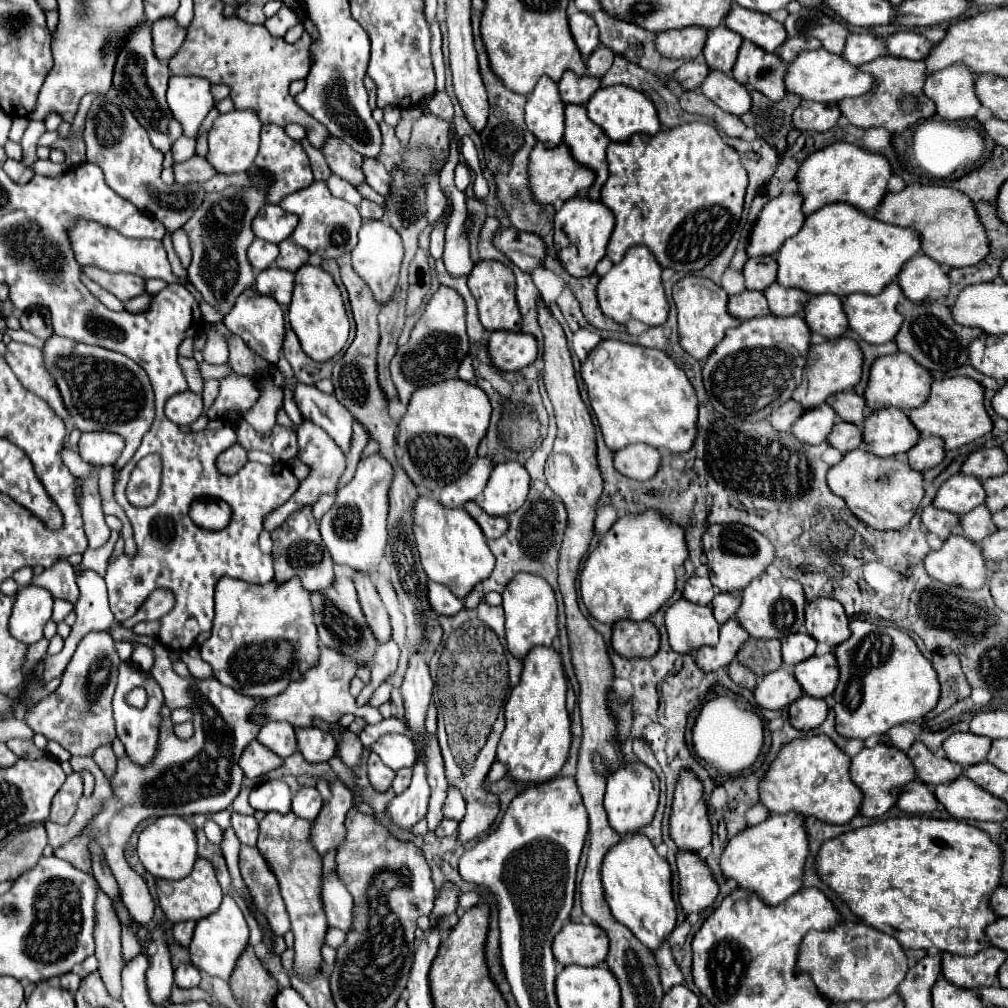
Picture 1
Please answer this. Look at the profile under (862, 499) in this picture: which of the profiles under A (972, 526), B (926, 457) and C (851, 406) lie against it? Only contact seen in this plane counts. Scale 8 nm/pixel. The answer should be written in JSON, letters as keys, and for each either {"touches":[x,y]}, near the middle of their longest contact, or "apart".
{"A":"apart","B":{"touches":[913,466]},"C":"apart"}

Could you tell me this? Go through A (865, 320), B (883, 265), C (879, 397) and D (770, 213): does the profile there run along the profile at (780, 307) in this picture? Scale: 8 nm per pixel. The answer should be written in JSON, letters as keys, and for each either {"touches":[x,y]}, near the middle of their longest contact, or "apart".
{"A":"apart","B":{"touches":[793,287]},"C":"apart","D":"apart"}

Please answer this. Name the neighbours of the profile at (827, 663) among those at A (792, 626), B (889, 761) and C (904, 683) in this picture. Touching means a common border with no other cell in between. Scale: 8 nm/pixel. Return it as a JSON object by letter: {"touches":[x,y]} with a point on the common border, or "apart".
{"A":"apart","B":"apart","C":{"touches":[839,671]}}

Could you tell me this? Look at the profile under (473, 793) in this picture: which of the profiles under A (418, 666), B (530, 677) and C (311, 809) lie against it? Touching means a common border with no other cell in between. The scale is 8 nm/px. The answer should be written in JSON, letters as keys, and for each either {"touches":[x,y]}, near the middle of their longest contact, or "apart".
{"A":{"touches":[435,689]},"B":{"touches":[504,708]},"C":"apart"}

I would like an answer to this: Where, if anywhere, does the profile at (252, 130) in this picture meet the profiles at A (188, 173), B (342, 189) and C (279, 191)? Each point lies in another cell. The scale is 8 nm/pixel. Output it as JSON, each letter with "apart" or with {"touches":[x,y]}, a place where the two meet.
{"A":{"touches":[211,165]},"B":"apart","C":{"touches":[258,145]}}

